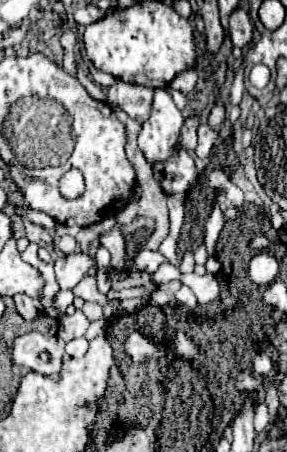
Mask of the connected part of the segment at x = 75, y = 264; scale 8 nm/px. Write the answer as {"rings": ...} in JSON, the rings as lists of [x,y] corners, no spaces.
{"rings":[[[69,254],[69,256],[57,258],[55,274],[61,290],[73,290],[79,284],[79,280],[89,272],[91,266],[93,266],[93,260],[85,254]]]}

